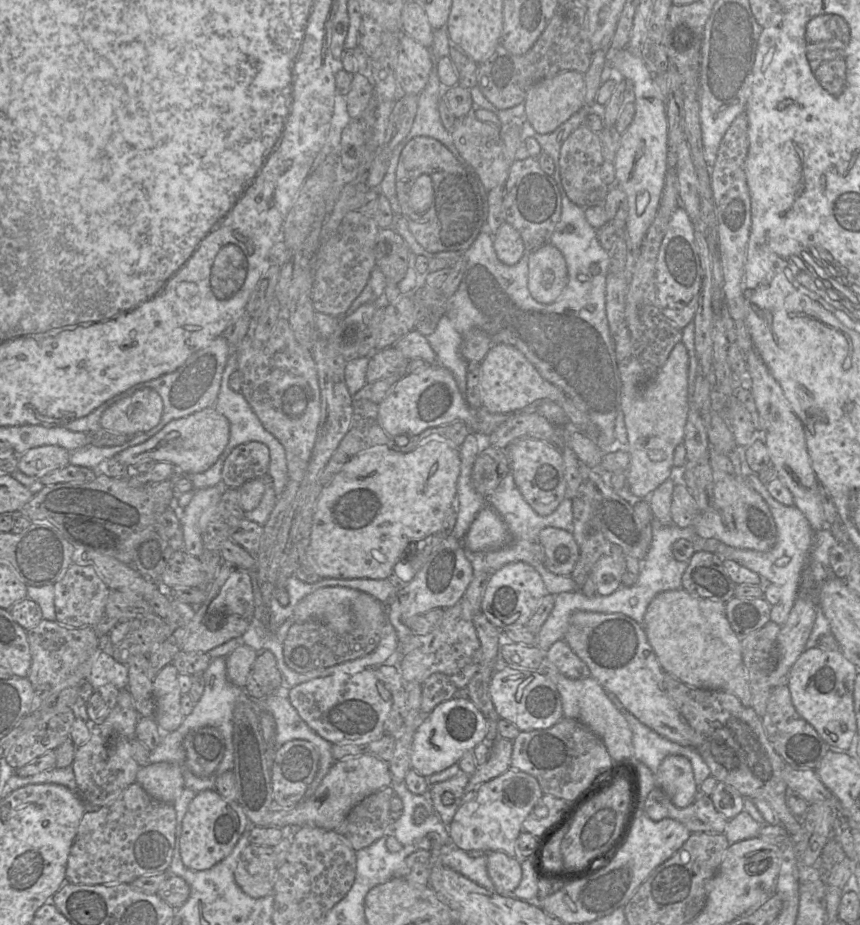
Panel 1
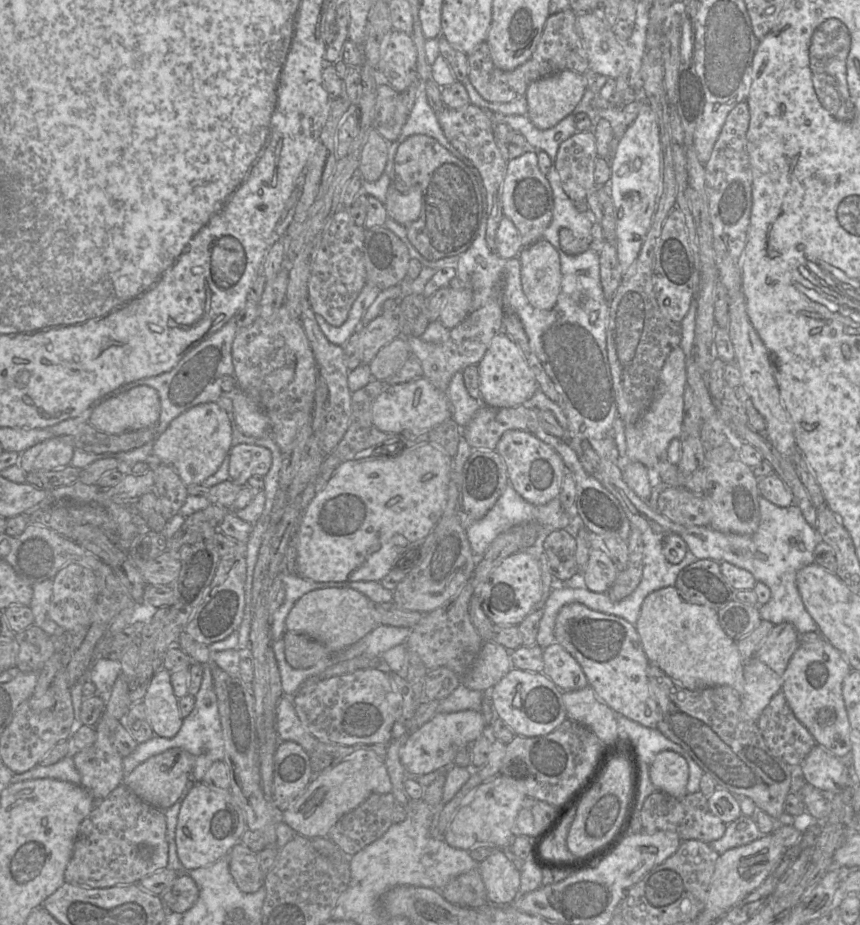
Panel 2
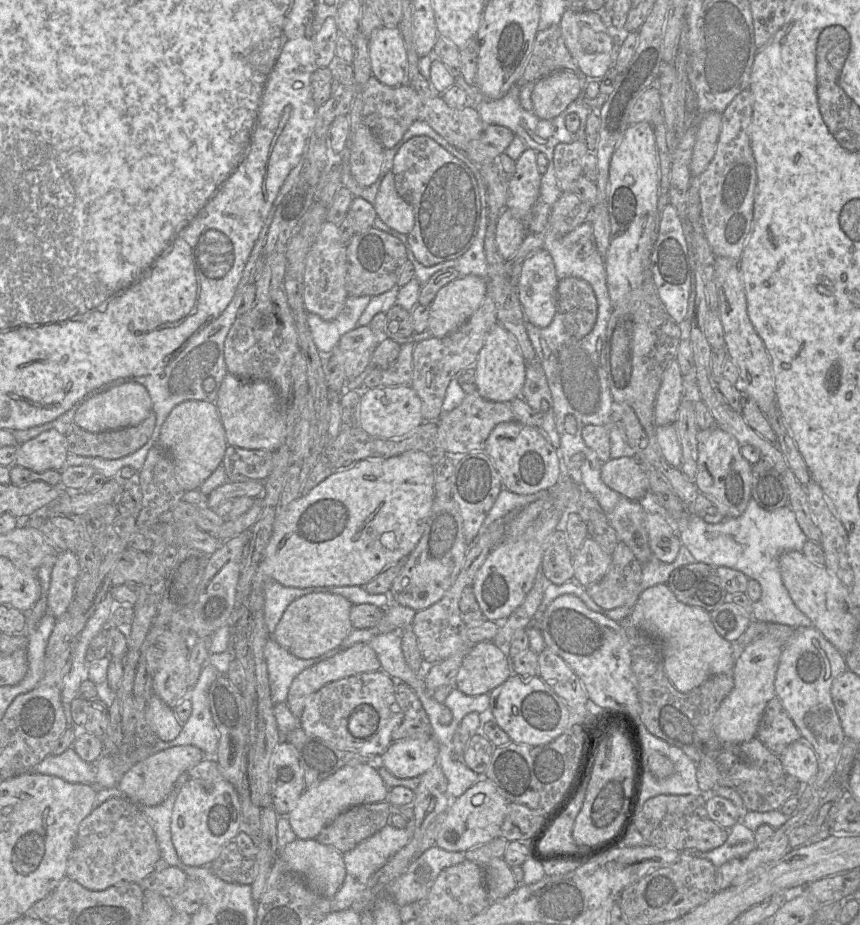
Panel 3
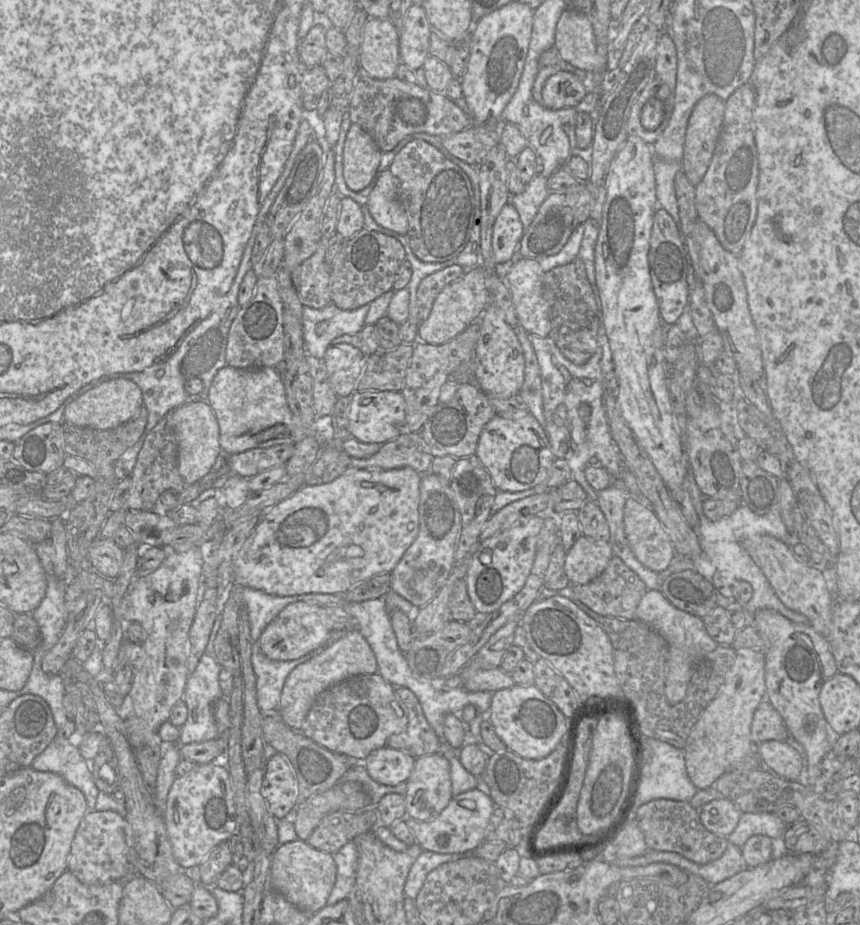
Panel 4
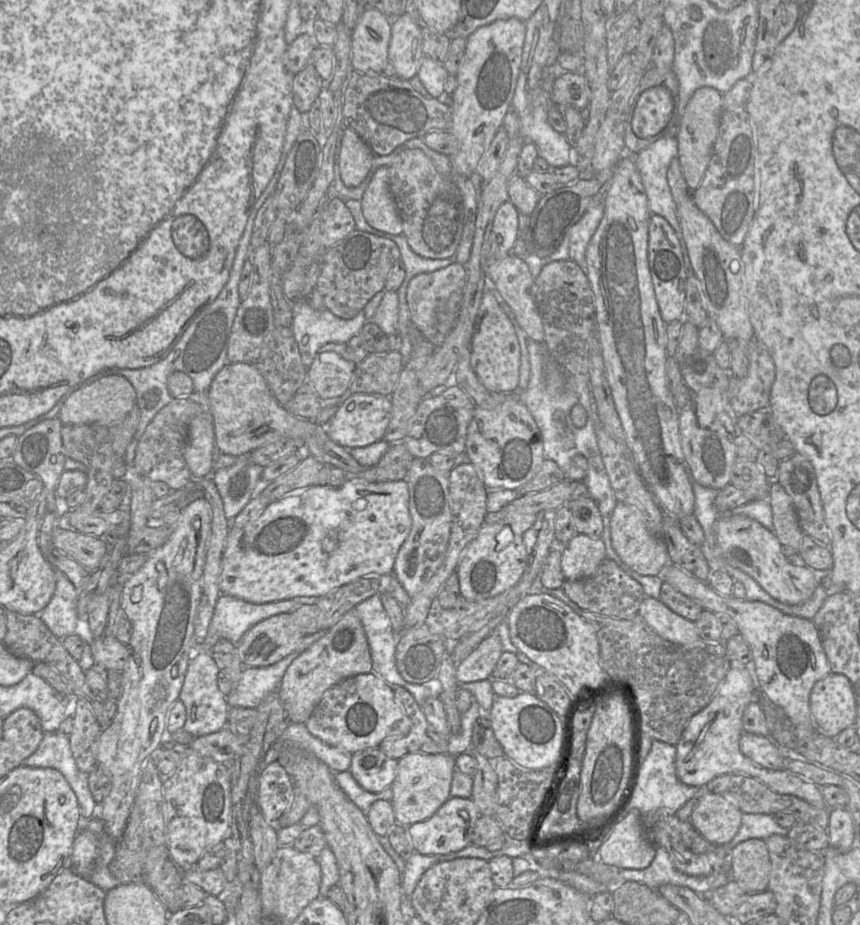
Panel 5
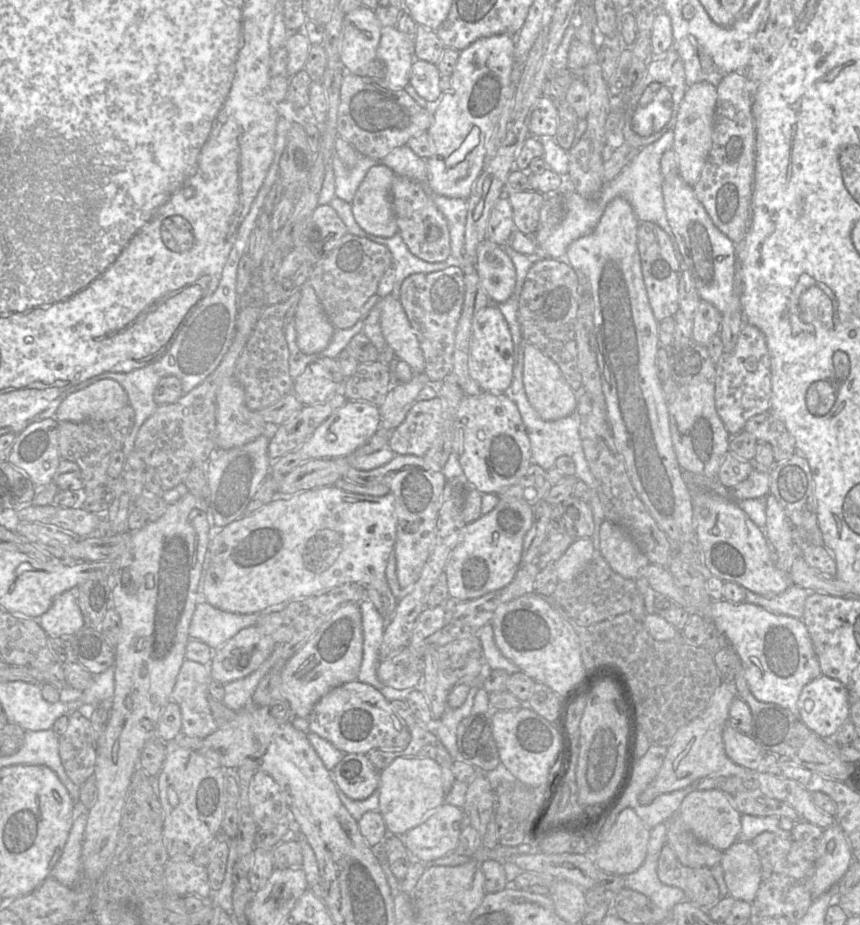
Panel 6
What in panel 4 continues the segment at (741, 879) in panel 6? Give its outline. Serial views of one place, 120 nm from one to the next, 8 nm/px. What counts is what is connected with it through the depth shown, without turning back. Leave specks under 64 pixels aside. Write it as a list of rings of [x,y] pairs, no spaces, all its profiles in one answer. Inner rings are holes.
[[[754,835],[742,847],[742,857],[747,868],[762,865],[785,853],[787,851],[783,848],[783,837],[780,840],[772,840],[765,835]]]

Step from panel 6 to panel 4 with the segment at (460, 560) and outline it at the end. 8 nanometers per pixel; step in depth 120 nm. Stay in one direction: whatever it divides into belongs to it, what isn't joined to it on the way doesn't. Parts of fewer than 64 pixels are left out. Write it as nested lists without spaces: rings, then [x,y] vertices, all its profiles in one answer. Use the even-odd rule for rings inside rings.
[[[534,516],[526,523],[478,541],[471,551],[472,560],[465,580],[468,596],[479,615],[488,615],[512,599],[525,585],[532,570],[537,535],[544,525],[544,517]]]

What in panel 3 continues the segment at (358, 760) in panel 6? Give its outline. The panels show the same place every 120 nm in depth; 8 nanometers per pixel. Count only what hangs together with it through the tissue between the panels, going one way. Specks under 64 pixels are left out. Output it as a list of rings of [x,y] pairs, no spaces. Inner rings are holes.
[[[433,737],[393,742],[372,762],[397,778],[420,777],[438,763],[438,745]]]

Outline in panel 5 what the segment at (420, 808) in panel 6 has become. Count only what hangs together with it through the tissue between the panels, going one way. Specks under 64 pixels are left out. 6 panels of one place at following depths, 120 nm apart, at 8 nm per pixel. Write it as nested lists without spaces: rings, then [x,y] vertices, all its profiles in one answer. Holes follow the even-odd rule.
[[[408,754],[398,760],[396,777],[391,785],[392,807],[396,824],[408,827],[430,818],[449,798],[455,756],[447,754]]]

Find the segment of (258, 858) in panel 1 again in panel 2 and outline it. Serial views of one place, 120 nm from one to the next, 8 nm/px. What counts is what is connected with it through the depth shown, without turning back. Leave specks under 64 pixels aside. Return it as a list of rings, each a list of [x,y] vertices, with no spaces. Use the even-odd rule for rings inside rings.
[[[242,843],[235,844],[228,853],[230,873],[244,893],[255,893],[264,886],[265,874],[258,862],[258,852]]]

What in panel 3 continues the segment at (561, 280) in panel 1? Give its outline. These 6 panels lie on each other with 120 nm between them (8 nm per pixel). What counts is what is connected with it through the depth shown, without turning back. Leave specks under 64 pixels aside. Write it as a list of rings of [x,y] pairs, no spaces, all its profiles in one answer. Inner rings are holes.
[[[544,248],[522,262],[516,288],[525,323],[527,320],[540,328],[551,323],[557,312],[558,282],[553,259]]]

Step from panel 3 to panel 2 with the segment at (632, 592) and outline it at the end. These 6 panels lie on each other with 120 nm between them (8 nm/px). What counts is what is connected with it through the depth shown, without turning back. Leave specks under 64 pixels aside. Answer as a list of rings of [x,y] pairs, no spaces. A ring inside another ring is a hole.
[[[637,528],[631,529],[627,540],[628,564],[618,575],[608,589],[607,594],[613,602],[618,602],[629,596],[639,585],[643,572],[643,541]]]

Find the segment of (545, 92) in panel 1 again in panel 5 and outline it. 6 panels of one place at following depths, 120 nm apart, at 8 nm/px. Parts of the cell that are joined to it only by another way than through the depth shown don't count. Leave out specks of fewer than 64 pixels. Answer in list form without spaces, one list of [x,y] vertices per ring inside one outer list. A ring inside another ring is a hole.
[[[567,72],[553,82],[551,101],[557,106],[573,106],[582,110],[589,106],[590,87],[583,73]]]

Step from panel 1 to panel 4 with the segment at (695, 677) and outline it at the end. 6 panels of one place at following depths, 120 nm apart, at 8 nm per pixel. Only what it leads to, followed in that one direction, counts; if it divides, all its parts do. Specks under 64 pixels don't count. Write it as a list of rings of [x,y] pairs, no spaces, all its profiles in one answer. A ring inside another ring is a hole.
[[[647,590],[636,609],[635,619],[642,621],[659,633],[669,645],[665,696],[669,704],[681,702],[687,694],[694,666],[719,645],[707,633],[703,620],[676,608],[661,590]]]

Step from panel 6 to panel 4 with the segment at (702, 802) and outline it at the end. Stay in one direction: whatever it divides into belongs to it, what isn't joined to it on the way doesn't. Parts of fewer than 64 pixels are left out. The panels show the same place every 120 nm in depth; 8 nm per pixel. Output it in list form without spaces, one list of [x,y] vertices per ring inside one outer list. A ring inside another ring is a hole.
[[[727,798],[712,800],[699,809],[702,824],[710,832],[726,838],[735,830],[741,813]]]

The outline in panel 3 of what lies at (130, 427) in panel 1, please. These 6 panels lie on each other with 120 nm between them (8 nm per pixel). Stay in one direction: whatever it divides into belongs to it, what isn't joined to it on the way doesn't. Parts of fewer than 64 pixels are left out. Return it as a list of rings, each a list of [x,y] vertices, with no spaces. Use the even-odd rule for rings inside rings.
[[[127,382],[111,390],[95,395],[75,412],[73,421],[89,432],[103,432],[140,424],[152,412],[152,401],[147,389],[134,382]]]

